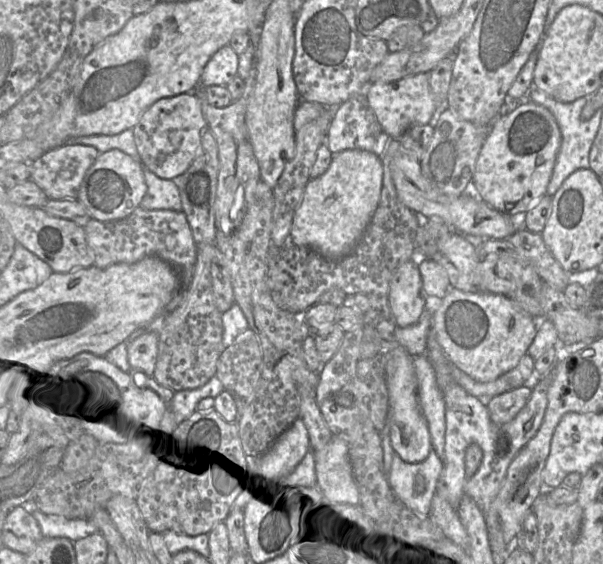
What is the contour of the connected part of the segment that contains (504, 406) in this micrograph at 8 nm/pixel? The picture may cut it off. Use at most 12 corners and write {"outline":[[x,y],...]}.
{"outline":[[523,386],[488,400],[491,421],[510,422],[527,404]]}

